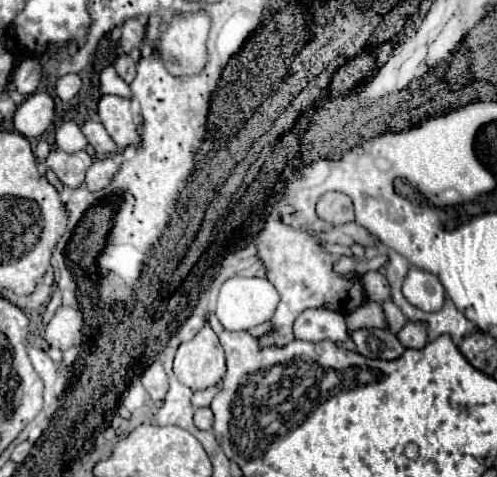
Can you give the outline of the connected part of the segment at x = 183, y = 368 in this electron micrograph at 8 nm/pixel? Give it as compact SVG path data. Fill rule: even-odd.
M208 322L192 340L180 344L174 358L176 378L192 390L216 386L222 380L224 370L224 348Z

